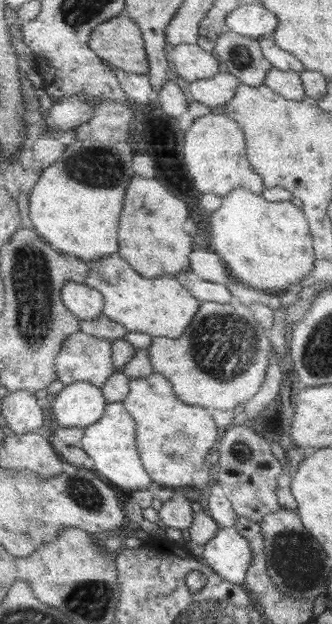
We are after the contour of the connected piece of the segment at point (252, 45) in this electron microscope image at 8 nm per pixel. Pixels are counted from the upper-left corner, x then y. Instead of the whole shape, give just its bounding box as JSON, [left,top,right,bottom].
[213,30,272,86]

